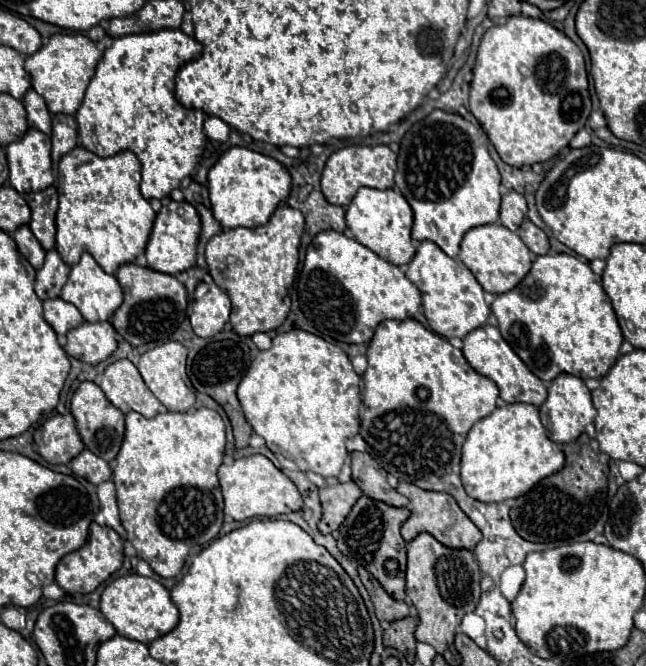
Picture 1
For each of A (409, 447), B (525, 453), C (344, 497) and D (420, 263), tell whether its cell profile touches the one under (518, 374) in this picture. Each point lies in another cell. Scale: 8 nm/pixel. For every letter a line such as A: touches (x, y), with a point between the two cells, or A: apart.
A: touches (480, 373)
B: touches (521, 402)
C: apart
D: touches (472, 330)

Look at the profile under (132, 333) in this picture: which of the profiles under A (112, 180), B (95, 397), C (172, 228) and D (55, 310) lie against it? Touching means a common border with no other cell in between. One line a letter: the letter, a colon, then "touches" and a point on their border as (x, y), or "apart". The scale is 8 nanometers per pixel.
A: touches (122, 265)
B: apart
C: touches (160, 271)
D: apart

